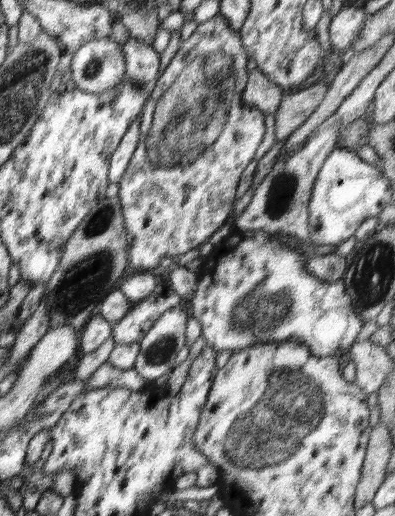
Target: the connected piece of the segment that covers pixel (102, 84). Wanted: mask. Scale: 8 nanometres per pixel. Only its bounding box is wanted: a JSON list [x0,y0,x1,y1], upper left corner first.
[70,38,126,94]

